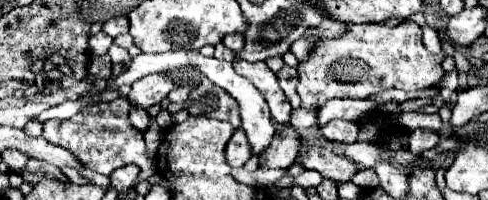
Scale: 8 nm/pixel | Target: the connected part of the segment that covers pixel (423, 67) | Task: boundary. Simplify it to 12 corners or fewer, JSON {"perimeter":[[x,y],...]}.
{"perimeter":[[413,21],[351,25],[299,63],[303,109],[443,81]]}

